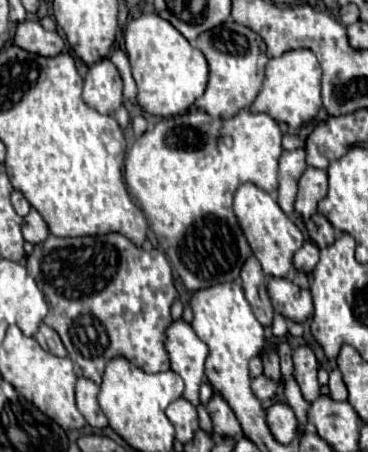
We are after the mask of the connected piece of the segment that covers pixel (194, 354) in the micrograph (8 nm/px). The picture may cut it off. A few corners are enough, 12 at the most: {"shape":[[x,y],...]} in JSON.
{"shape":[[189,323],[165,329],[171,369],[185,383],[183,397],[199,405],[209,353]]}

